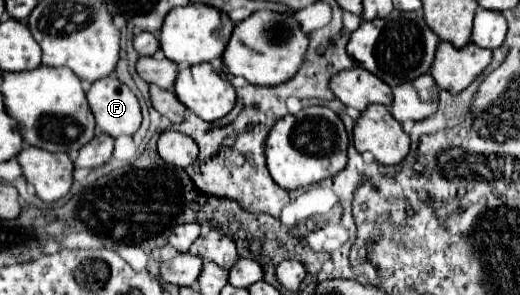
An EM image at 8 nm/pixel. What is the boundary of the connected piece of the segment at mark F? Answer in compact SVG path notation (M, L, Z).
M115 75L99 79L87 91L97 127L111 137L133 135L141 125L141 105L133 91Z

